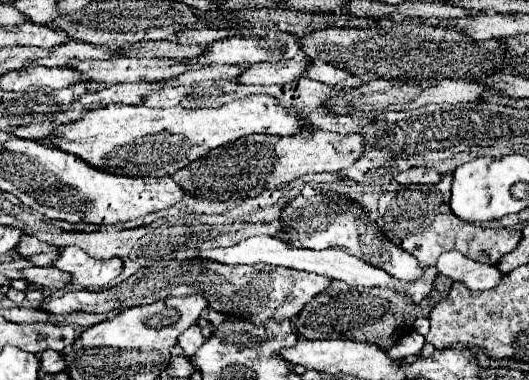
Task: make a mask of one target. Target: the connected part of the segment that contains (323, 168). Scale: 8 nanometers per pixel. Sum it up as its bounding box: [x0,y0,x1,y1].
[171,128,365,200]

